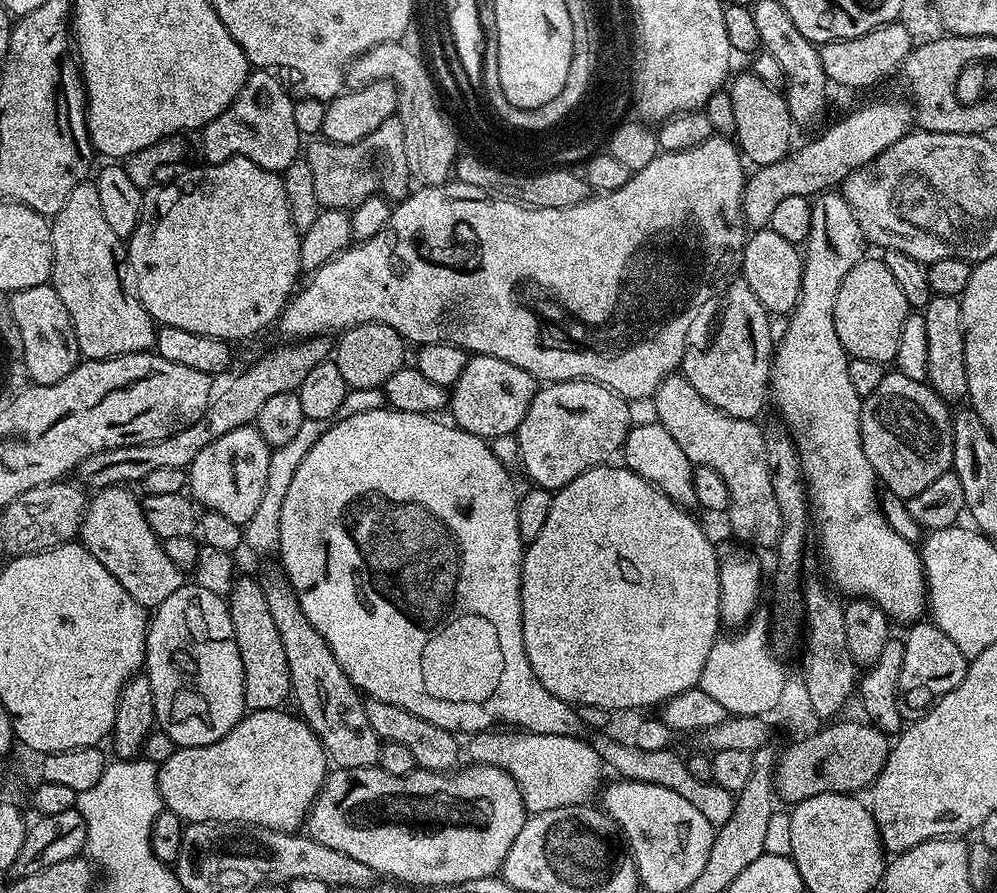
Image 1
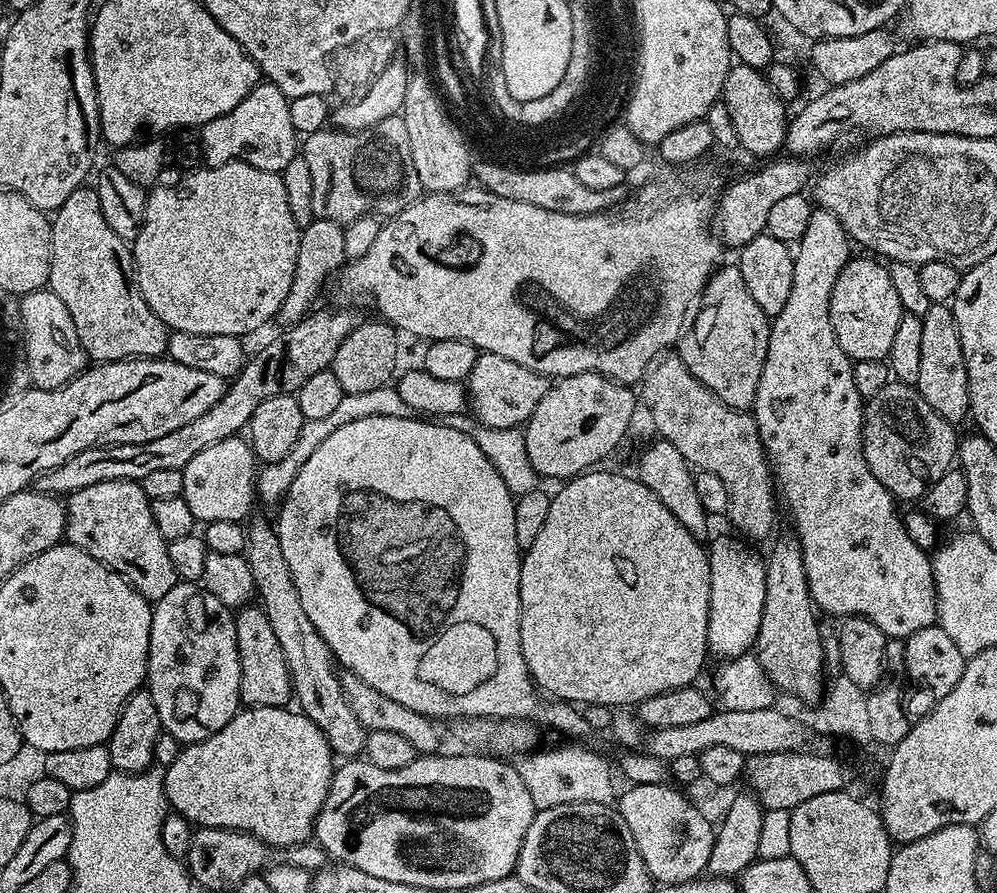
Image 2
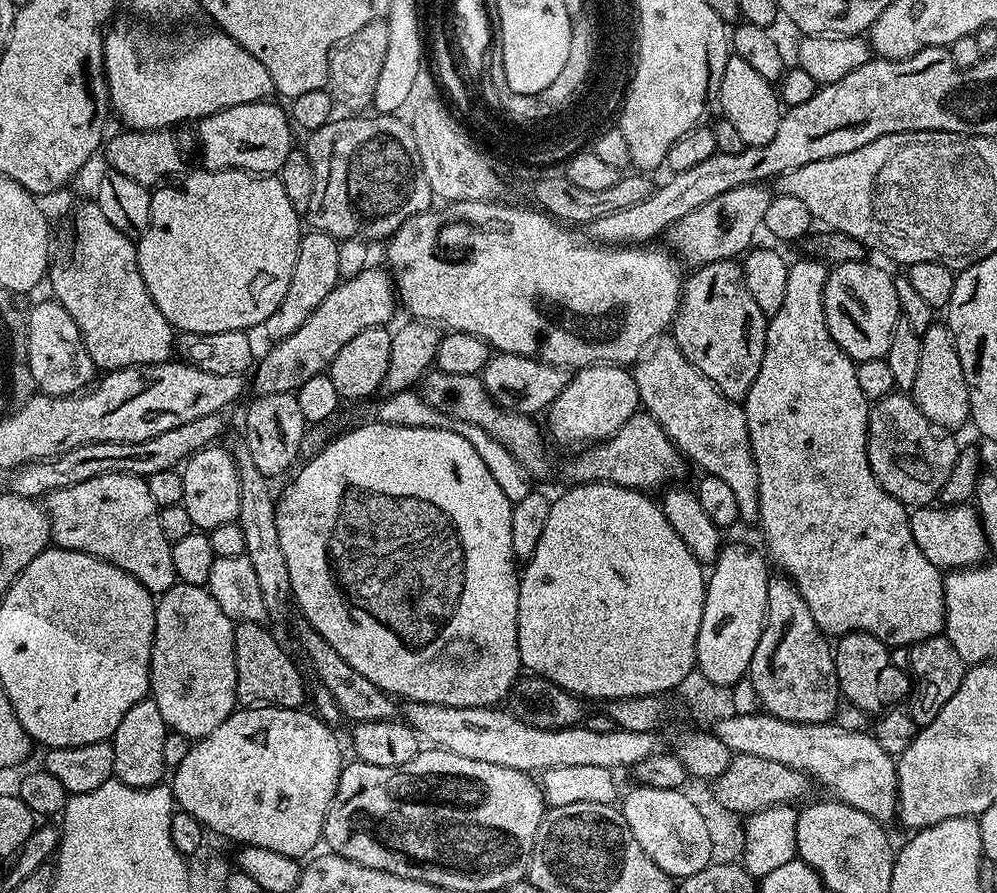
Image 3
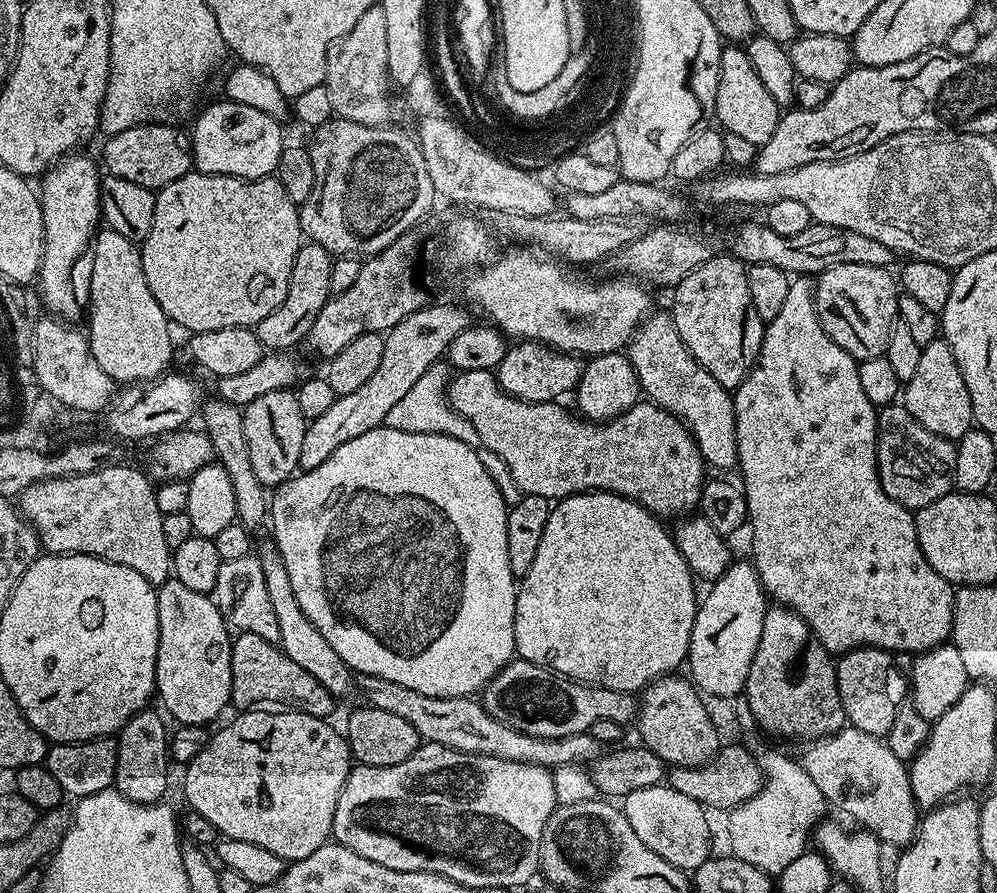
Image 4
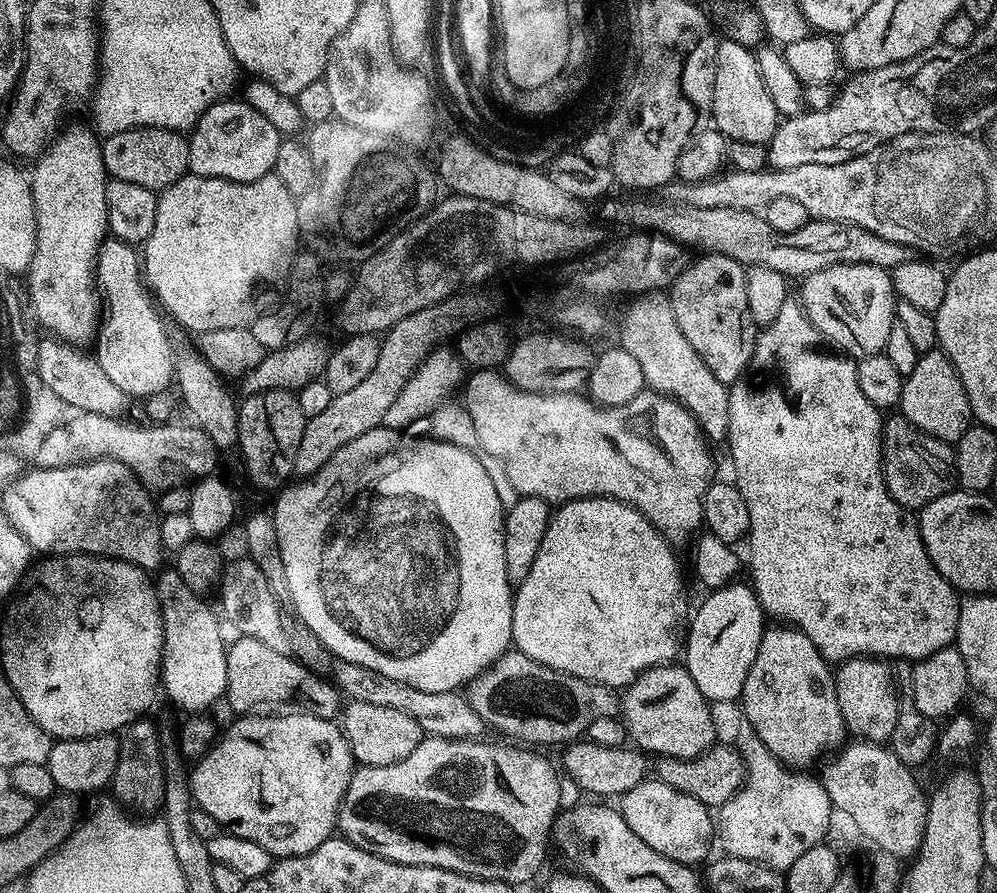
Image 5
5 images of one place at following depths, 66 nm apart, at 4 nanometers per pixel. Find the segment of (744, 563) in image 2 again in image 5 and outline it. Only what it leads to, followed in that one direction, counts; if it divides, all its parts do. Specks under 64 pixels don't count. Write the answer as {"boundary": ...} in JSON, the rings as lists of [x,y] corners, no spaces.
{"boundary":[[[734,582],[708,594],[709,597],[701,604],[696,614],[693,613],[684,640],[684,655],[686,654],[684,667],[697,683],[698,690],[701,690],[703,696],[712,704],[718,701],[737,701],[739,699],[741,690],[745,686],[746,676],[750,672],[750,666],[757,657],[758,646],[761,644],[766,627],[764,611],[757,602],[755,592],[749,585],[740,583]]]}

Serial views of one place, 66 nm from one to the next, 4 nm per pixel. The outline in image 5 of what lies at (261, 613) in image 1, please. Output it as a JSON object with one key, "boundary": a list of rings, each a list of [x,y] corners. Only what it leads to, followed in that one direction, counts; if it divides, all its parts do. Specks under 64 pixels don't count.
{"boundary":[[[240,636],[226,648],[226,701],[237,717],[310,714],[335,721],[342,712],[342,693],[331,679],[315,676],[308,668],[311,667],[293,655],[270,650],[258,638]]]}

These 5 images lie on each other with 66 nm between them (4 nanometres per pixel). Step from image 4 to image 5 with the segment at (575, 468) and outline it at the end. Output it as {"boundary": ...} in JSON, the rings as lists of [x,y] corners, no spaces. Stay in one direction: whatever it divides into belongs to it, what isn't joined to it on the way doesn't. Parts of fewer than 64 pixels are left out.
{"boundary":[[[476,370],[463,381],[462,403],[474,422],[479,451],[494,454],[502,462],[521,496],[537,496],[549,506],[585,496],[605,496],[638,509],[673,546],[691,541],[701,531],[702,498],[714,483],[712,452],[700,424],[679,401],[645,390],[625,404],[602,405],[580,392],[527,392],[511,384],[503,371]]]}

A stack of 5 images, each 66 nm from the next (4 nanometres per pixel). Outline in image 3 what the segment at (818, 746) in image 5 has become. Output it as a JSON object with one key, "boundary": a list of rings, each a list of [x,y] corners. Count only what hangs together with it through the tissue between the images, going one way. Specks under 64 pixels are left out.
{"boundary":[[[783,574],[768,581],[764,628],[746,676],[760,699],[760,708],[769,716],[799,724],[827,724],[837,715],[842,697],[833,645],[814,622],[814,614],[795,584]]]}

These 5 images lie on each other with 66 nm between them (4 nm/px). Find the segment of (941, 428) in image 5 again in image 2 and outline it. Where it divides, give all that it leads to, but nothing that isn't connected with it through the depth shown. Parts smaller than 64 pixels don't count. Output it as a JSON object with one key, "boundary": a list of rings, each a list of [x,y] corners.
{"boundary":[[[932,304],[922,317],[921,369],[914,387],[947,424],[959,425],[959,420],[969,415],[968,375],[958,326],[948,304]]]}

